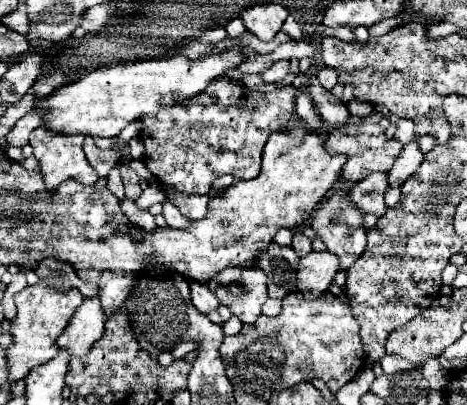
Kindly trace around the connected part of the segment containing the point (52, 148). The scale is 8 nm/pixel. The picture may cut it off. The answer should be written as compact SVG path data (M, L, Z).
M39 126L31 132L29 144L33 146L33 156L39 162L39 172L43 176L43 182L45 182L49 194L57 192L57 186L63 180L75 179L85 185L93 186L99 179L83 154L83 148L81 148L83 136L61 136L61 134L53 134L47 128Z

